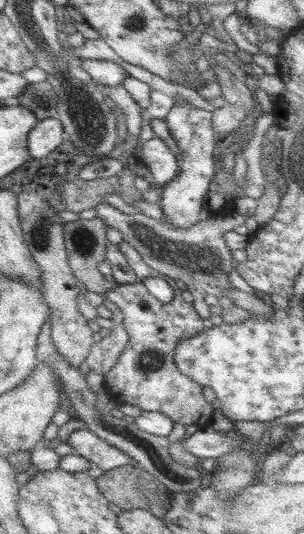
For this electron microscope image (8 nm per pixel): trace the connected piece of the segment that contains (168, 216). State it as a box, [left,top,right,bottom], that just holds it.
[158,96,219,230]

